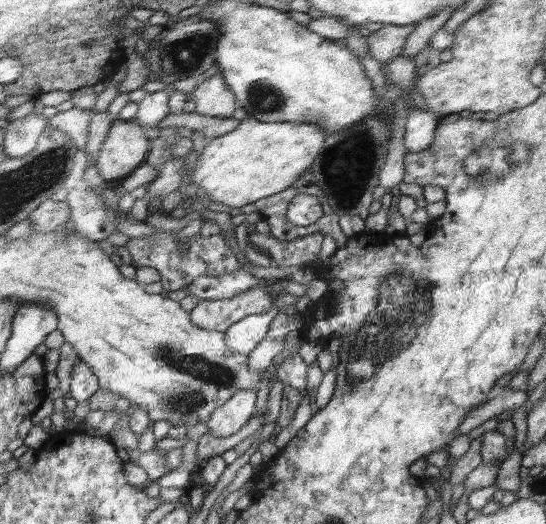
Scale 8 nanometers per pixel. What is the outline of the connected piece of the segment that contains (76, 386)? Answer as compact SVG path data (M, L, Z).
M77 360L70 385L71 398L77 400L75 413L85 418L92 413L89 409L89 398L100 389L99 379L92 372L92 367L82 360Z

